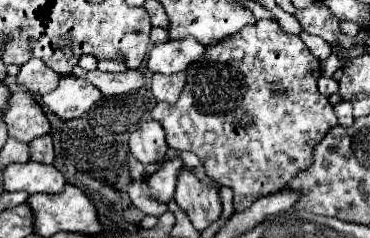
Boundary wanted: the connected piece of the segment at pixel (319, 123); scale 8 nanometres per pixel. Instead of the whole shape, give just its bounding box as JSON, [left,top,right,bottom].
[151,20,337,212]

